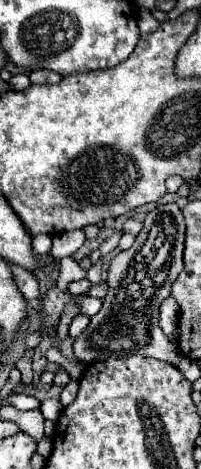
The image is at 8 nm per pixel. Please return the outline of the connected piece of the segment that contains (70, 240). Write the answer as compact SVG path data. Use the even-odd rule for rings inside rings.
M76 229L76 231L64 231L64 233L58 233L54 235L54 245L50 249L50 255L52 257L66 257L66 255L72 255L76 249L82 247L82 243L86 241L86 235L84 231Z

